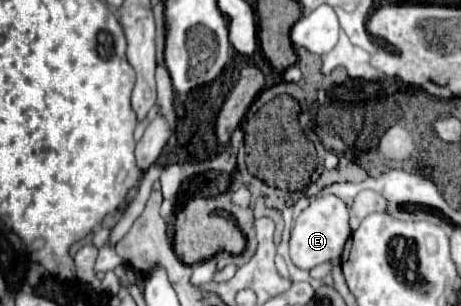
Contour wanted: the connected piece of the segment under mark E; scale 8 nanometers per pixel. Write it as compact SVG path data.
M321 194L311 200L311 204L299 214L299 218L295 222L295 228L293 228L291 240L289 240L291 260L295 266L299 266L303 270L311 270L317 264L337 260L337 258L341 258L343 246L349 236L351 236L349 210L347 210L345 202L333 194Z

